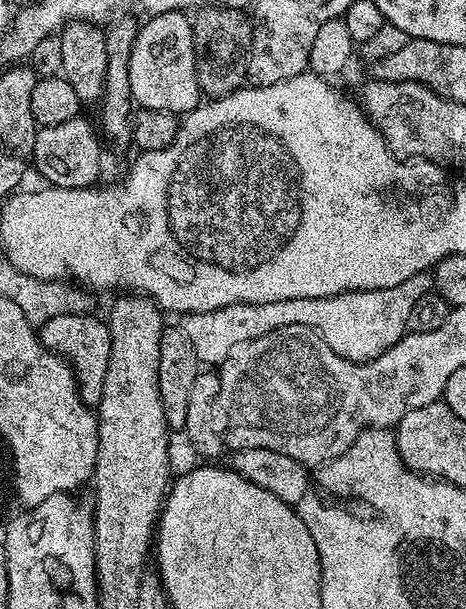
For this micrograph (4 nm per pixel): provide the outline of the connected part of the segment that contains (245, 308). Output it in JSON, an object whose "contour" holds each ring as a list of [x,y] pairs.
{"contour":[[[426,271],[422,274],[414,274],[414,278],[406,278],[406,282],[402,282],[402,286],[394,286],[386,290],[343,292],[337,296],[327,296],[326,298],[287,300],[281,304],[235,304],[213,312],[193,312],[183,317],[182,327],[186,338],[190,338],[190,342],[194,346],[194,354],[204,366],[223,364],[225,358],[230,354],[230,350],[234,350],[234,346],[242,346],[242,342],[250,342],[262,334],[281,328],[281,326],[310,326],[312,329],[318,330],[319,339],[328,344],[330,350],[334,350],[334,354],[338,354],[350,362],[365,364],[367,360],[378,358],[386,350],[390,350],[390,346],[394,346],[404,337],[408,332],[408,319],[410,310],[414,310],[414,302],[418,302],[418,298],[427,296],[432,291],[432,274],[431,271]]]}

